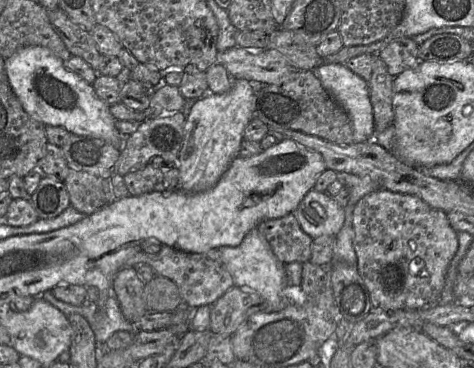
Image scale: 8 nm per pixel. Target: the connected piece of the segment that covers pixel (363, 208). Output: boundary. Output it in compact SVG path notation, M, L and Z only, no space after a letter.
M379 189L356 203L353 229L356 266L374 308L384 311L420 310L439 303L448 267L458 250L457 232L451 227L445 212L433 208L417 196Z

